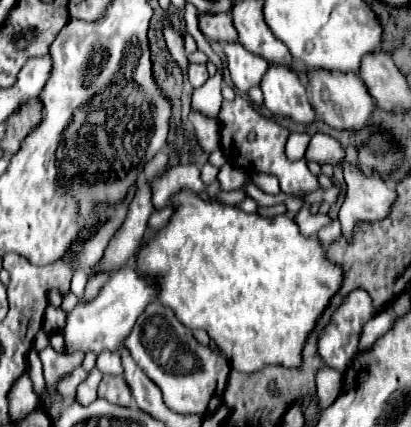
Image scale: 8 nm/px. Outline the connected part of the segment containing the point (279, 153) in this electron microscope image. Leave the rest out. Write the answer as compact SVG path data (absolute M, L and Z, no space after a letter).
M237 95L233 101L223 101L221 113L219 113L219 125L221 125L221 147L231 159L231 163L255 173L271 173L279 179L281 191L291 193L291 195L307 195L319 189L317 177L309 171L307 161L289 161L285 157L285 141L289 137L289 131L281 127L279 123L263 117L259 111L251 107L251 103Z

